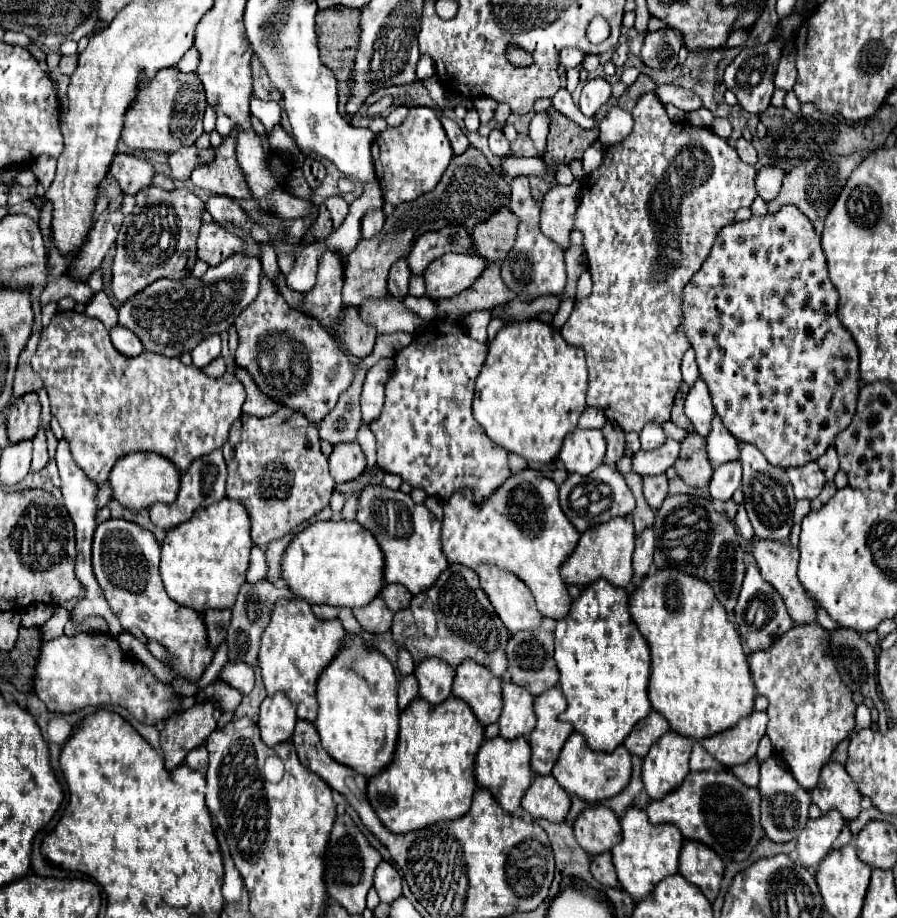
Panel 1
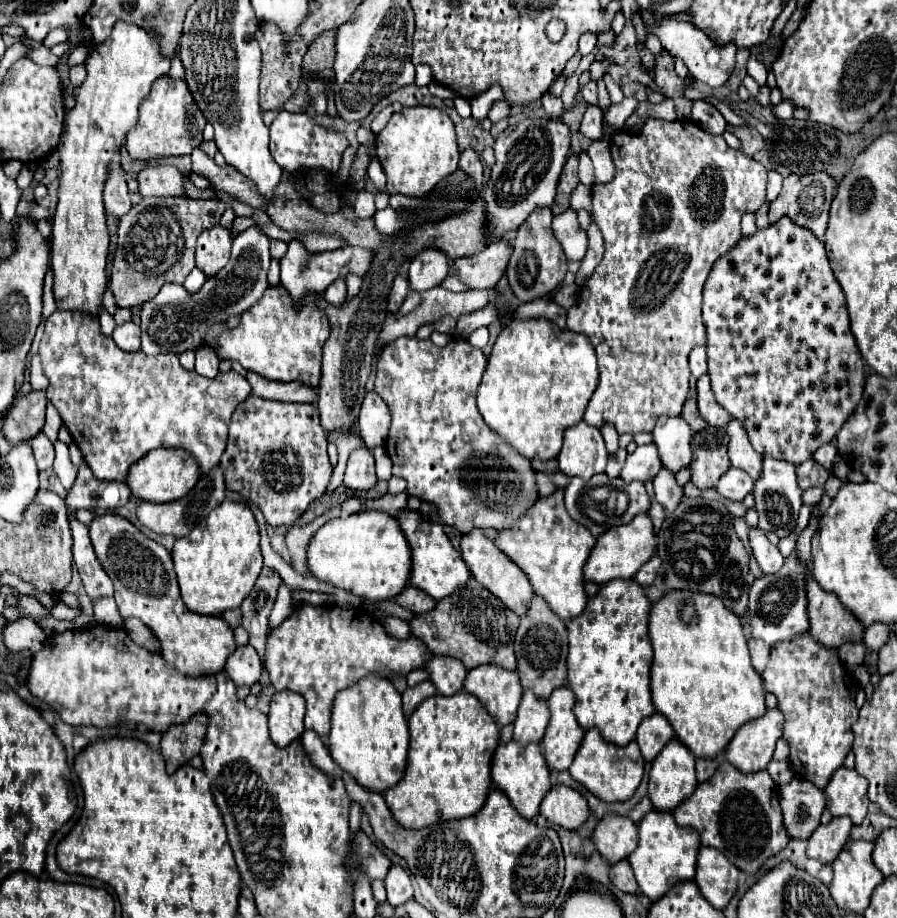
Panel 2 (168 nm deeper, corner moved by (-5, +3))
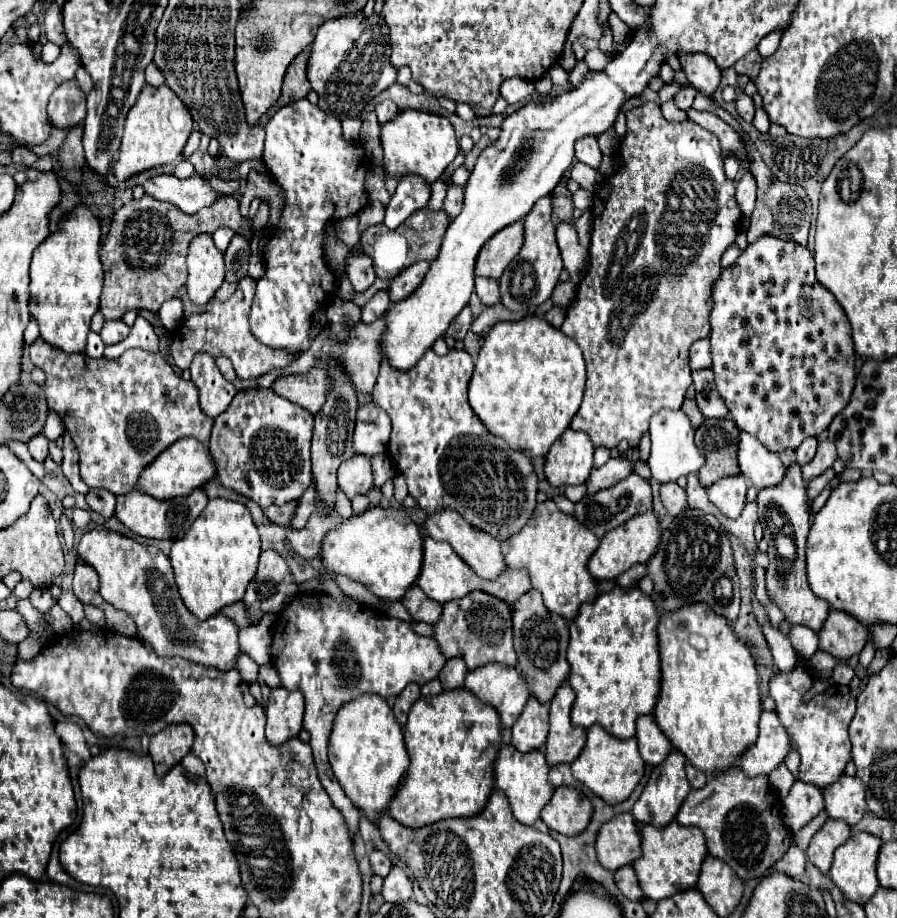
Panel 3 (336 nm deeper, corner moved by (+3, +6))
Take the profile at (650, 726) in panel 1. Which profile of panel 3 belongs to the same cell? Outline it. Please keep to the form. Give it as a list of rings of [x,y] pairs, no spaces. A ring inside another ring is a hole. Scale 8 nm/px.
[[[652,715],[638,717],[638,721],[636,721],[636,741],[638,741],[640,755],[648,765],[660,765],[672,749],[670,741],[660,731],[660,727],[654,721]]]

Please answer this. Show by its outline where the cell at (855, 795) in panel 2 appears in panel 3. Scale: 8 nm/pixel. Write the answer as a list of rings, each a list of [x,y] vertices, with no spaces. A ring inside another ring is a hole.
[[[840,775],[838,781],[824,787],[822,793],[826,813],[832,819],[844,819],[848,825],[856,825],[866,813],[866,801],[864,801],[866,789],[862,781],[858,781],[858,777]]]

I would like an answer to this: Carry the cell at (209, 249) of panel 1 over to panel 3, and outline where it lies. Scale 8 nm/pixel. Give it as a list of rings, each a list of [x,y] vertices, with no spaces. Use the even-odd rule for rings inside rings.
[[[200,233],[188,247],[188,297],[194,303],[208,303],[224,281],[224,259],[212,235]]]

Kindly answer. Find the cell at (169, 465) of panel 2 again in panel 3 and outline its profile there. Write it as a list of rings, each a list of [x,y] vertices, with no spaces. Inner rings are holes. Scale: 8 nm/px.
[[[186,437],[186,439],[170,445],[166,451],[162,451],[154,459],[154,463],[150,463],[142,469],[136,489],[152,495],[154,499],[170,499],[170,497],[178,497],[178,495],[186,495],[192,489],[206,485],[212,477],[214,477],[214,461],[212,461],[206,445],[202,445],[200,441],[194,441],[192,437]]]

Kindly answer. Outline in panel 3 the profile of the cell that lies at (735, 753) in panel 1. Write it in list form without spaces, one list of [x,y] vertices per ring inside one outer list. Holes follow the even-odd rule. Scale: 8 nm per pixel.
[[[762,711],[760,735],[738,759],[736,765],[748,775],[768,775],[778,763],[784,761],[790,751],[790,739],[774,711]]]

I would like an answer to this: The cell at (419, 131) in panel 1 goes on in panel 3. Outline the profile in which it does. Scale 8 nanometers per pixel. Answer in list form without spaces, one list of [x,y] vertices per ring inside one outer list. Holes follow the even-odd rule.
[[[400,109],[392,121],[382,123],[380,143],[384,151],[386,177],[402,179],[406,175],[420,175],[428,185],[432,185],[458,155],[458,139],[450,121],[442,115],[418,109]]]

